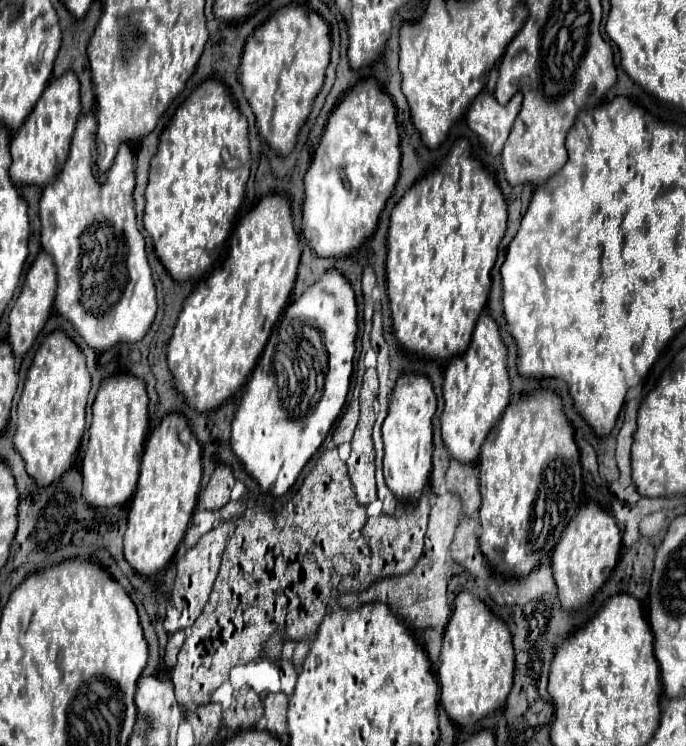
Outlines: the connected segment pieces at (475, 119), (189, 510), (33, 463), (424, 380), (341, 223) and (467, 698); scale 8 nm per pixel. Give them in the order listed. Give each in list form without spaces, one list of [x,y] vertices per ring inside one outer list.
[[[481,91],[469,105],[465,114],[466,124],[479,137],[487,153],[501,153],[511,125],[519,115],[522,99],[523,95],[517,93],[507,105],[499,105],[491,93]]]
[[[169,413],[145,441],[139,483],[129,503],[123,553],[127,563],[137,569],[139,575],[153,575],[165,569],[171,561],[197,505],[199,483],[201,445],[187,419],[179,413]]]
[[[55,329],[47,335],[47,339],[37,349],[33,363],[27,371],[25,387],[17,405],[17,431],[15,431],[15,447],[25,459],[27,473],[37,481],[37,485],[49,485],[63,475],[75,463],[75,453],[79,449],[83,431],[85,431],[85,405],[91,389],[91,377],[85,367],[85,355],[77,347],[77,343],[61,329]]]
[[[401,373],[391,393],[389,411],[381,427],[381,437],[385,445],[385,459],[383,459],[385,481],[393,491],[393,495],[399,495],[399,499],[413,499],[413,495],[421,495],[423,487],[429,481],[431,451],[433,451],[431,419],[435,415],[435,409],[437,401],[433,395],[431,379],[419,373]]]
[[[369,77],[359,81],[349,97],[343,97],[339,105],[327,119],[325,131],[321,135],[319,147],[313,155],[311,167],[305,173],[305,203],[303,203],[303,223],[301,231],[307,239],[309,247],[319,257],[345,257],[371,239],[379,215],[385,207],[385,201],[395,189],[399,179],[399,163],[401,163],[401,137],[395,121],[395,105],[391,97],[387,97],[379,85]]]
[[[461,591],[455,597],[453,615],[445,627],[441,667],[437,671],[441,705],[447,715],[455,723],[469,727],[503,707],[513,685],[513,667],[515,653],[507,625],[497,619],[479,597]]]

